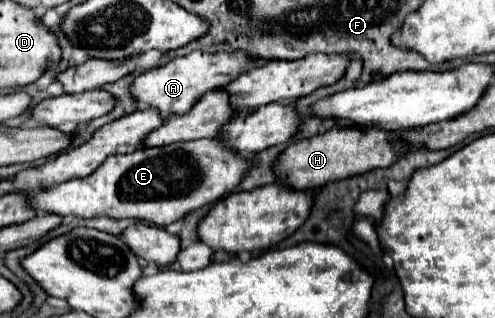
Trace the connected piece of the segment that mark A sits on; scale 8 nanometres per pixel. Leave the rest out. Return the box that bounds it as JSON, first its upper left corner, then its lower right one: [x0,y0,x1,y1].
[129,51,251,121]

